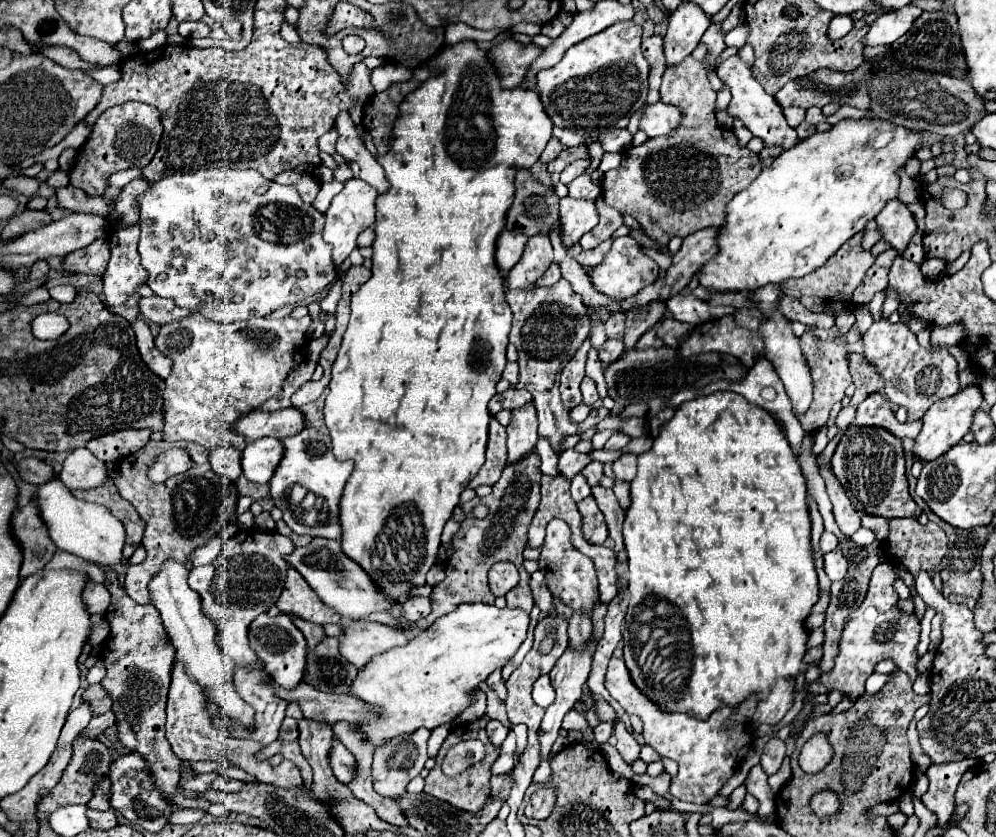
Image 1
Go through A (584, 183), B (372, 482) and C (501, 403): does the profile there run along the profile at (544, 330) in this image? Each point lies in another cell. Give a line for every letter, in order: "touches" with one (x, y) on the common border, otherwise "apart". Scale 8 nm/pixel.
A: apart
B: touches (511, 312)
C: touches (525, 390)

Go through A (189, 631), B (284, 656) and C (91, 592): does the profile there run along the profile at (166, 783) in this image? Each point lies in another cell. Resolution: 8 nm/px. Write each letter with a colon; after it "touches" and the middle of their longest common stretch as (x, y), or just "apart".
A: touches (165, 629)
B: apart
C: touches (110, 597)

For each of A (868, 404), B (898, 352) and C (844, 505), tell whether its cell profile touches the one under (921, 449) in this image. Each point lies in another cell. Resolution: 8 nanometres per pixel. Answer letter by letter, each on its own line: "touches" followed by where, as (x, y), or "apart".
A: touches (920, 430)
B: touches (938, 400)
C: apart

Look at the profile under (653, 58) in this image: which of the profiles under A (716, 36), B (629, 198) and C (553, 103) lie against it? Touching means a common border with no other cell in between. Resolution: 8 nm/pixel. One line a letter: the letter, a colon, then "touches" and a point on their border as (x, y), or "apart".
A: apart
B: touches (661, 83)
C: touches (648, 69)

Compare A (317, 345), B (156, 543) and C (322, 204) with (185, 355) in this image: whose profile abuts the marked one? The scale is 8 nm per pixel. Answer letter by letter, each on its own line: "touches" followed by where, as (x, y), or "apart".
A: touches (307, 349)
B: touches (188, 441)
C: apart

